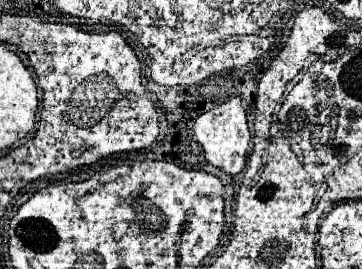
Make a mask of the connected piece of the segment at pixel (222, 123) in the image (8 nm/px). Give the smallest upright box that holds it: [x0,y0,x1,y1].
[192,97,252,175]

